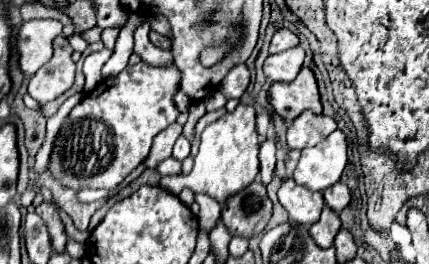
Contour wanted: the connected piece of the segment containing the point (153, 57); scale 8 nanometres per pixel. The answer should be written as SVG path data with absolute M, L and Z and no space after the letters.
M148 20L142 22L136 30L134 30L134 52L152 66L168 66L174 64L174 56L170 50L162 50L156 48L150 40L148 40L148 32L150 32L150 24Z

